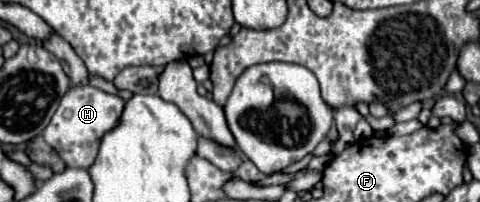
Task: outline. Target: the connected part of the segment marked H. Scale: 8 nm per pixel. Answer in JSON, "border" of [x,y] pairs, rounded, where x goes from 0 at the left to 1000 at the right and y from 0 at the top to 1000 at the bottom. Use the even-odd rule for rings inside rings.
{"border":[[[154,426],[129,485],[108,604],[92,634],[88,683],[117,743],[117,762],[146,832],[188,832],[200,792],[208,683],[250,614],[250,554],[258,545],[258,495],[242,465],[213,455],[196,426]]]}

